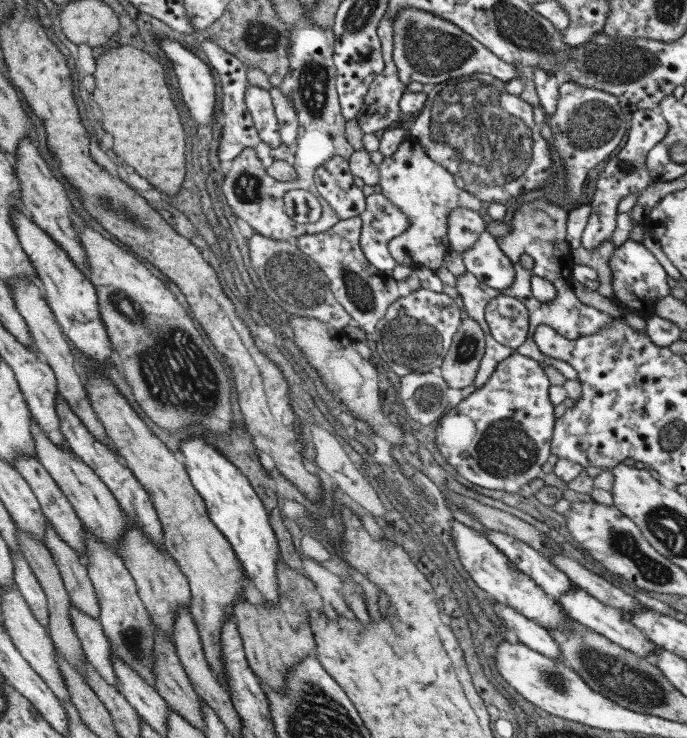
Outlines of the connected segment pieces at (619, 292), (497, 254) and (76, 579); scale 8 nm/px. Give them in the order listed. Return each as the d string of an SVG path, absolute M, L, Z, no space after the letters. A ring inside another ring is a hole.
M627 239L612 253L609 261L613 276L614 302L622 308L627 308L630 314L642 318L654 315L654 306L659 298L670 294L670 286L666 282L668 275L652 252L644 247L642 242Z
M484 231L463 256L468 272L492 288L504 290L515 279L513 262L503 253L497 237Z
M50 522L46 523L44 541L46 541L46 547L51 552L56 567L59 569L72 604L82 612L88 613L88 616L98 619L99 600L88 577L87 566L82 562L76 549L70 548L64 540L60 540L58 532L52 528Z

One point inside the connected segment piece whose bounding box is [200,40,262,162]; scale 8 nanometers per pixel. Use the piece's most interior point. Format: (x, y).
(238, 132)

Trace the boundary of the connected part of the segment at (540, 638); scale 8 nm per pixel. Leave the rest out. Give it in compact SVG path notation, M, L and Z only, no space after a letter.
M494 600L492 602L501 622L507 630L512 630L518 636L518 640L522 644L529 646L530 650L534 650L534 652L538 652L550 660L560 662L559 656L562 655L562 651L546 628L526 618L510 605Z

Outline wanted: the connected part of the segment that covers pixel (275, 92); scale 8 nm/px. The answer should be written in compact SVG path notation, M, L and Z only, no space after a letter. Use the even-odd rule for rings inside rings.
M280 87L272 88L269 93L277 116L281 144L294 148L299 127L294 106L289 104L288 99L282 94Z

